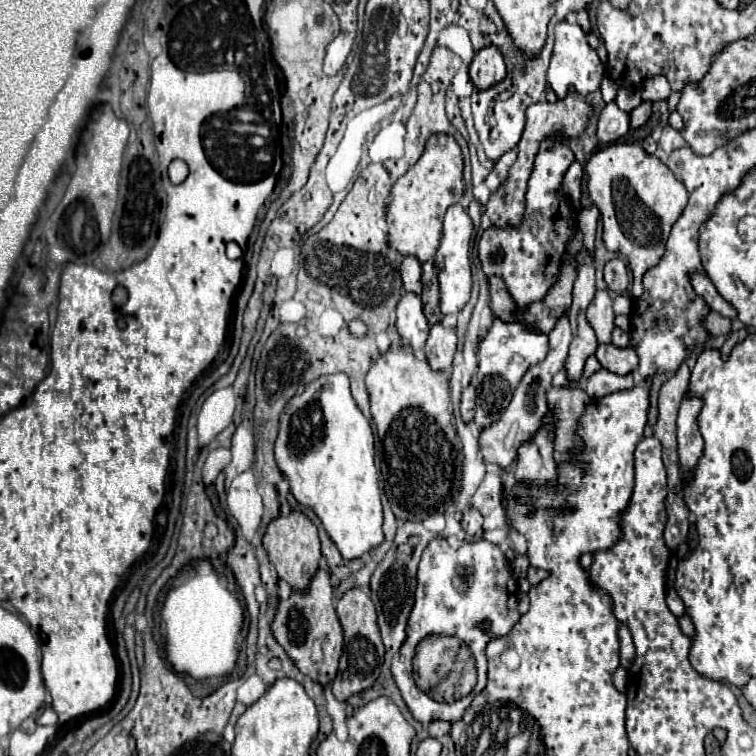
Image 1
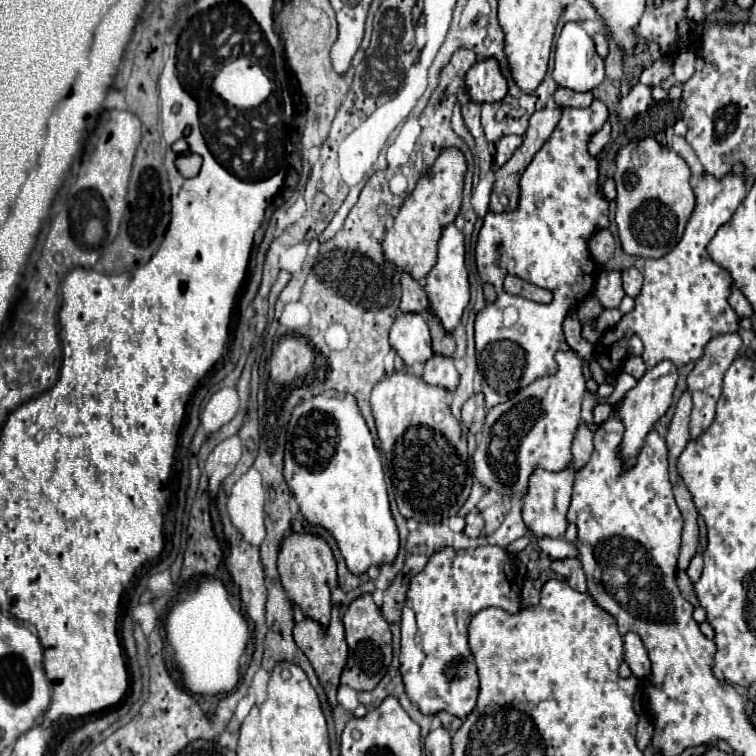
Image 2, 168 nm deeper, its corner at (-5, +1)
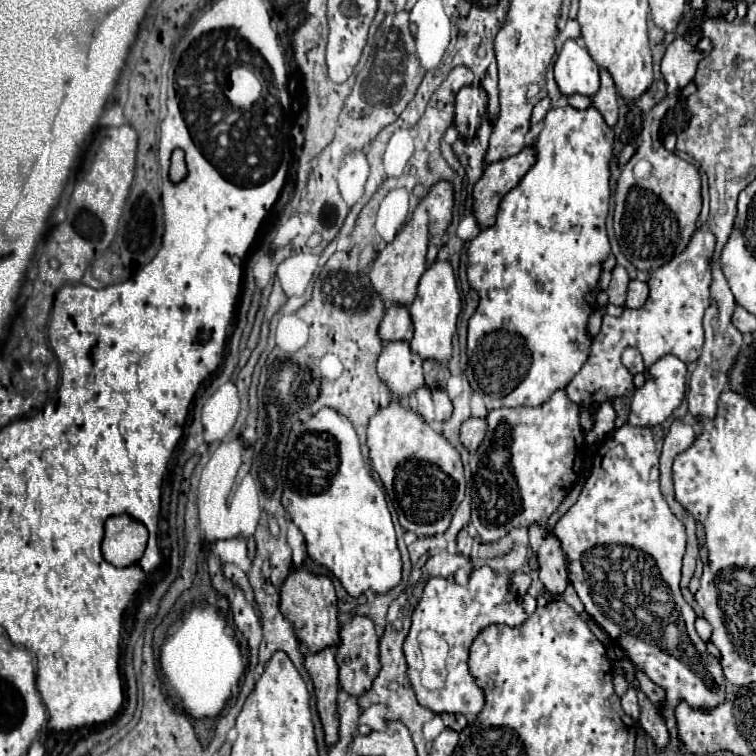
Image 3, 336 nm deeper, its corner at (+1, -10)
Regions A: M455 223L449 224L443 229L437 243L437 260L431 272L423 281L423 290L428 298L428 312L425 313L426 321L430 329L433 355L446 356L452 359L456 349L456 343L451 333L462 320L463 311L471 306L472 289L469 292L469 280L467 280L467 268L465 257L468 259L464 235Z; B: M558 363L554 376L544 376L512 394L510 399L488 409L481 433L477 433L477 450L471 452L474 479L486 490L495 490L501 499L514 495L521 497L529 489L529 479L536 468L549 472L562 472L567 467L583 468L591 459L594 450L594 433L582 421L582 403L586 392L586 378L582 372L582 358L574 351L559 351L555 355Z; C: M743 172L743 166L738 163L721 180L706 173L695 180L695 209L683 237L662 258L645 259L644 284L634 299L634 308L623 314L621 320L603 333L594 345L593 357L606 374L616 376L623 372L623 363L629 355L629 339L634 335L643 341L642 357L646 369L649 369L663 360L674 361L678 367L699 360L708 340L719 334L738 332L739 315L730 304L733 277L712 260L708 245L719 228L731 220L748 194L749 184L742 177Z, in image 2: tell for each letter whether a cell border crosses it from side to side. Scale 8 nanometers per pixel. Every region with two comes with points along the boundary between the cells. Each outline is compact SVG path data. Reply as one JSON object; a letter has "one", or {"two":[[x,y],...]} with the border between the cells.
{"A":{"two":[[428,312],[439,323],[450,333]]},"B":{"two":[[582,421],[574,433],[571,444],[572,459],[570,466]]},"C":"one"}

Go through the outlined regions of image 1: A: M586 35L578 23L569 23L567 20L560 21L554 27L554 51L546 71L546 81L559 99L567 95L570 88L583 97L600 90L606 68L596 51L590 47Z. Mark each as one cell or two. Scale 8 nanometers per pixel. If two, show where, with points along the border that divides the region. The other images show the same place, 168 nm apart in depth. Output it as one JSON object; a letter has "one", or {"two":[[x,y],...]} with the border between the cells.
{"A":"one"}

